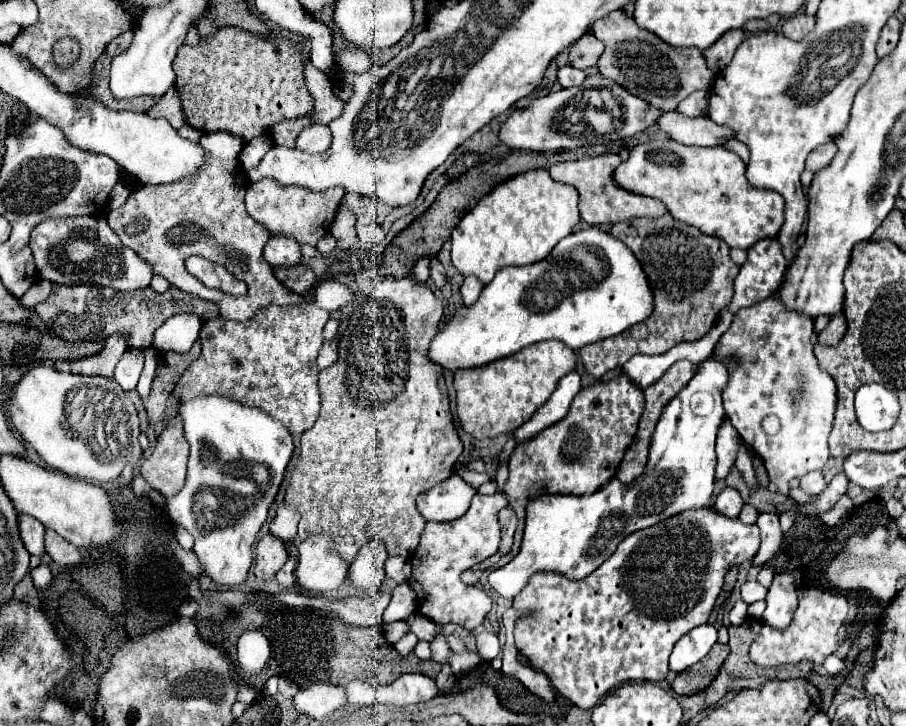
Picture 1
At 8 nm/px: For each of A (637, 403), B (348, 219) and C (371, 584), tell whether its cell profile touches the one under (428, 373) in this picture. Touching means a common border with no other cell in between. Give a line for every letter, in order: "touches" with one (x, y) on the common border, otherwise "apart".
A: apart
B: apart
C: touches (367, 541)

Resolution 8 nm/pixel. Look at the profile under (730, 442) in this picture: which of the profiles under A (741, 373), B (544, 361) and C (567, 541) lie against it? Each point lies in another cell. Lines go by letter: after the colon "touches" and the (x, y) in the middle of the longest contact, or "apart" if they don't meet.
A: touches (735, 430)
B: apart
C: touches (715, 450)

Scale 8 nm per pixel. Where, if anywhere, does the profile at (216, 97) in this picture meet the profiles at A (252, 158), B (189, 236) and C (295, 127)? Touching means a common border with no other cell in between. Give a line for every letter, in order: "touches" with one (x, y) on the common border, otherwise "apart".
A: touches (256, 138)
B: touches (228, 133)
C: touches (286, 120)

